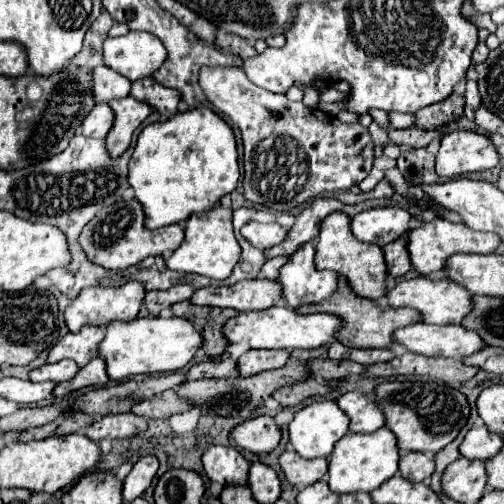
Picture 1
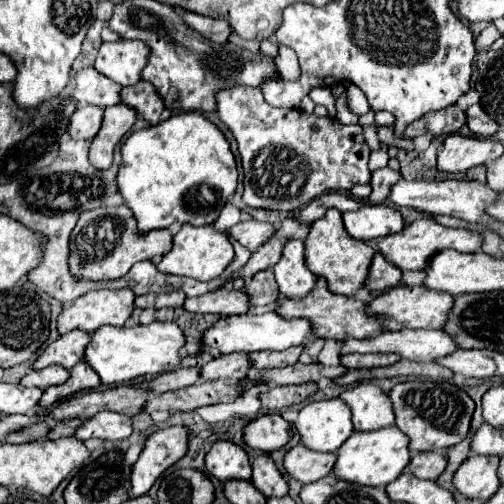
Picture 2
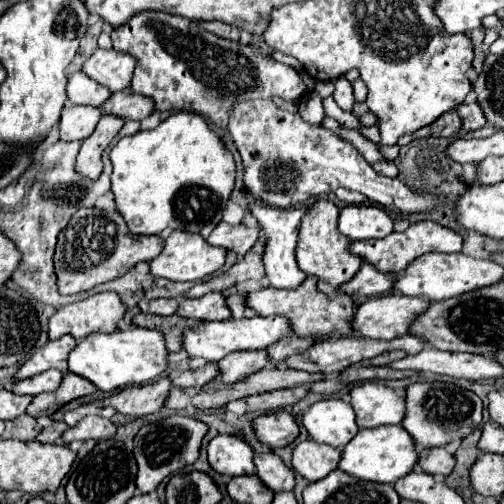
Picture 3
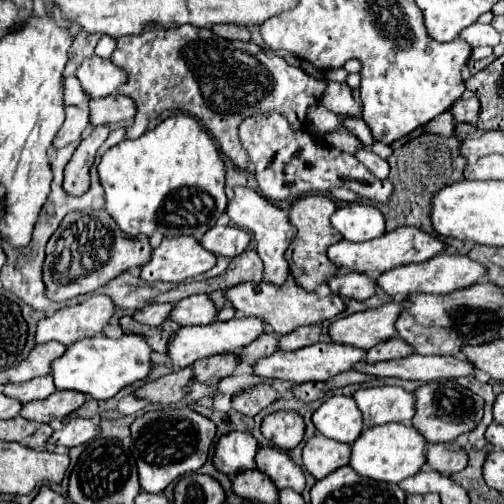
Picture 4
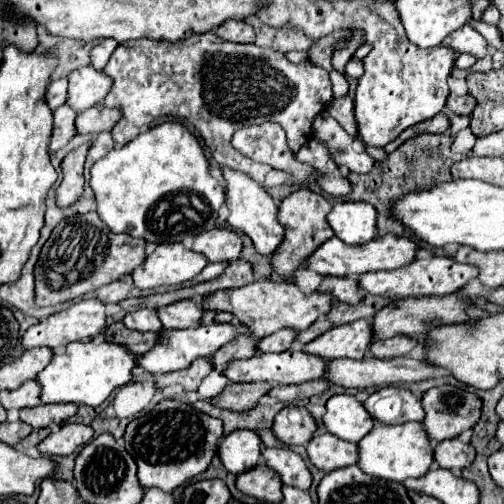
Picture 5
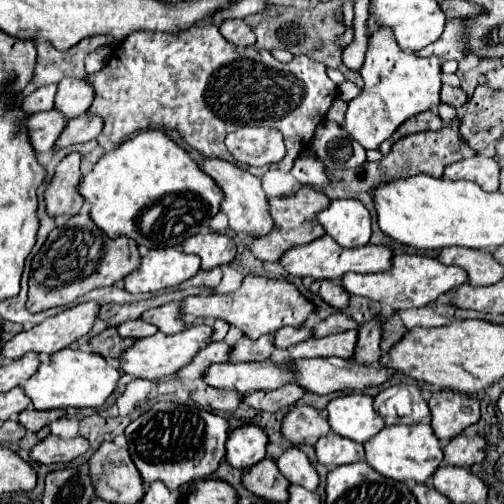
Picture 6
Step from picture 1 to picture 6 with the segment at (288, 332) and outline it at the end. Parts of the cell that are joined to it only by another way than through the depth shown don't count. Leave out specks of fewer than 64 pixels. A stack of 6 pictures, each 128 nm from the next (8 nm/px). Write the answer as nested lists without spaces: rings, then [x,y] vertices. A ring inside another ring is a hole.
[[[202,324],[202,326],[184,328],[182,332],[172,334],[172,336],[156,332],[150,338],[140,338],[140,340],[136,340],[136,344],[132,344],[132,348],[128,348],[128,352],[124,352],[124,356],[118,358],[120,372],[130,374],[134,378],[144,378],[144,380],[158,380],[158,378],[174,376],[180,368],[184,368],[196,356],[198,346],[208,342],[210,334],[212,334],[212,330]]]

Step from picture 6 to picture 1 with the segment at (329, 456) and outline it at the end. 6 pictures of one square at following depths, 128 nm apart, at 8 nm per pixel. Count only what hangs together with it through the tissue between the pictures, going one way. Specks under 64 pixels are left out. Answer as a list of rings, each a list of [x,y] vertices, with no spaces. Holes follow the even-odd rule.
[[[286,450],[280,456],[280,466],[286,474],[286,480],[290,484],[294,484],[298,490],[322,480],[322,476],[328,472],[328,460],[326,458],[306,460],[294,450]]]

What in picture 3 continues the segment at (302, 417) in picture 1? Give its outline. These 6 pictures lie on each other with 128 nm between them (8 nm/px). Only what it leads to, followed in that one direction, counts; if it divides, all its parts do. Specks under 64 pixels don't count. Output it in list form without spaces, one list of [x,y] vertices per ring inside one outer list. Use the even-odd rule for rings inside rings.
[[[330,398],[312,404],[302,420],[310,438],[334,448],[346,446],[358,432],[354,410],[348,402]]]

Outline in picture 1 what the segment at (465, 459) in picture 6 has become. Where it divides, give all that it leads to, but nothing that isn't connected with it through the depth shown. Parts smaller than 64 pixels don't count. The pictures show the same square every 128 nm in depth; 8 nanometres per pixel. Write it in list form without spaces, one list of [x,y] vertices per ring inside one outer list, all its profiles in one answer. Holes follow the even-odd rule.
[[[410,452],[400,458],[400,474],[410,482],[422,482],[432,476],[436,464],[428,454]]]

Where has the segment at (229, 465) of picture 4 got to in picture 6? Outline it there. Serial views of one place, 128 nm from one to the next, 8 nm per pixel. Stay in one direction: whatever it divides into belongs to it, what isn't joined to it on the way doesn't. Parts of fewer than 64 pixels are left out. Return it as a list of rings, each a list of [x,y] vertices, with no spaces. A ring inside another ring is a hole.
[[[246,424],[236,428],[226,442],[226,460],[234,468],[250,468],[266,456],[268,434],[258,424]]]

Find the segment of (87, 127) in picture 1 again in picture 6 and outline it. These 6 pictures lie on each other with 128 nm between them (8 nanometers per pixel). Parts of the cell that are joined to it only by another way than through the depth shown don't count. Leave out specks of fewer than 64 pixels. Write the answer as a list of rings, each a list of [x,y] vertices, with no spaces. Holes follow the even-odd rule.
[[[58,110],[30,114],[28,124],[20,124],[20,128],[24,128],[28,132],[28,140],[32,140],[32,148],[36,154],[50,152],[60,136],[60,132],[64,130],[64,126],[66,126],[66,120]]]

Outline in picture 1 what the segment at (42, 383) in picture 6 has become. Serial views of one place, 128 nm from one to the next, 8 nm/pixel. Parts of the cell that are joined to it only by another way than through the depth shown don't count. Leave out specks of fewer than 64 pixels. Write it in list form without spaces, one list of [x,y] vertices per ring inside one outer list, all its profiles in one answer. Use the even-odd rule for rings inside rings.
[[[138,318],[132,322],[112,322],[106,326],[98,356],[106,360],[110,380],[124,380],[136,374],[164,374],[184,368],[202,346],[200,332],[184,318]]]

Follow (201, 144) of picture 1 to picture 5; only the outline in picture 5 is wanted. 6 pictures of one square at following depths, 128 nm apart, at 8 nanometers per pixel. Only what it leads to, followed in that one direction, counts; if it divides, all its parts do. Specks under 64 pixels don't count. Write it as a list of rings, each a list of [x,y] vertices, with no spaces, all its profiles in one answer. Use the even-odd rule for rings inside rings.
[[[178,122],[158,124],[138,134],[120,150],[112,148],[102,160],[92,166],[90,188],[96,196],[98,216],[112,232],[126,232],[134,238],[144,238],[146,242],[154,244],[180,242],[186,248],[190,248],[194,236],[216,226],[218,210],[224,204],[224,188],[208,174],[208,160],[204,156],[204,148],[194,138],[194,134]]]

